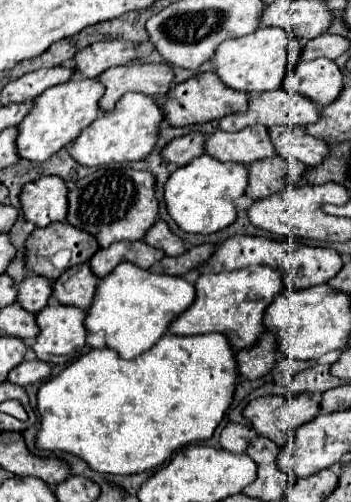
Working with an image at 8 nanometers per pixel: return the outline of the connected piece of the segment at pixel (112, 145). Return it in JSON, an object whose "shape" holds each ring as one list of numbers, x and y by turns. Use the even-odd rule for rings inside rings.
{"shape":[[127,93,123,95,123,99,119,99,119,103,115,103,111,111,99,115,95,123,85,127,81,135,71,141,69,155,85,167,97,167,105,163,131,163,145,159,157,143,157,129,161,121,163,113,159,111,159,105,153,97,141,93]]}

